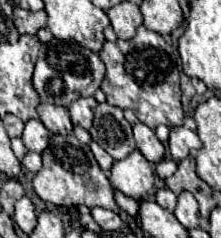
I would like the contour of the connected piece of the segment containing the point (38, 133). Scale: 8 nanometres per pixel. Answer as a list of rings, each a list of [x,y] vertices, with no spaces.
[[[30,119],[24,127],[24,133],[22,133],[22,143],[26,145],[28,151],[36,151],[36,153],[42,153],[46,147],[48,147],[48,141],[50,141],[50,131],[38,121],[38,119]]]

